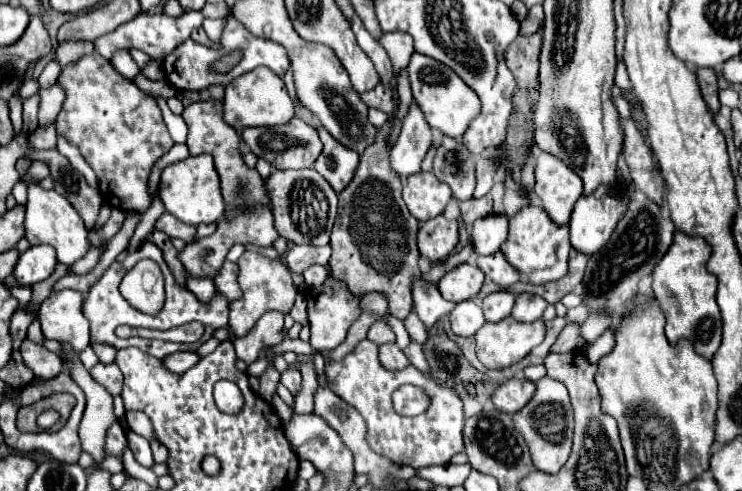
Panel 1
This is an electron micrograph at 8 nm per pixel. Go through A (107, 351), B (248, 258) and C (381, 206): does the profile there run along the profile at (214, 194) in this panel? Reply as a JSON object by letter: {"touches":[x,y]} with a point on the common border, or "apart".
{"A":"apart","B":"apart","C":"apart"}

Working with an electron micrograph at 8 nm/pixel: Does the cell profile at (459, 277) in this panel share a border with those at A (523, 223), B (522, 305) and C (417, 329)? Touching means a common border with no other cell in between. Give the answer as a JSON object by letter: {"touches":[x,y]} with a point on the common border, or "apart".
{"A":"apart","B":"apart","C":"apart"}

